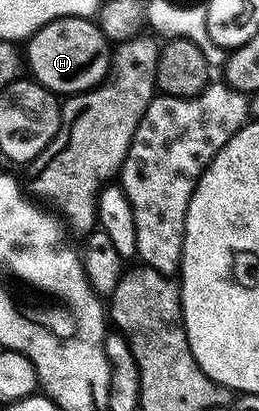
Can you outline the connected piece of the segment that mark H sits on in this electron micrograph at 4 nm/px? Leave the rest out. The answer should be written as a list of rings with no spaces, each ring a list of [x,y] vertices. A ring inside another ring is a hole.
[[[60,18],[35,31],[27,40],[26,46],[29,47],[24,47],[23,58],[32,81],[38,82],[55,95],[81,94],[106,81],[111,43],[96,21],[87,18]]]

